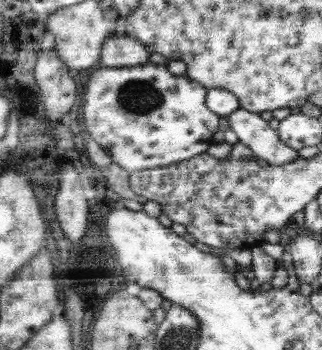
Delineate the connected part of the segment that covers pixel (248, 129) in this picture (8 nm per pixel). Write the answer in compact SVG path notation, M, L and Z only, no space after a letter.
M240 108L225 120L237 140L248 146L254 157L266 160L268 165L282 166L298 159L298 151L282 142L277 131L268 125L269 122L254 111Z

